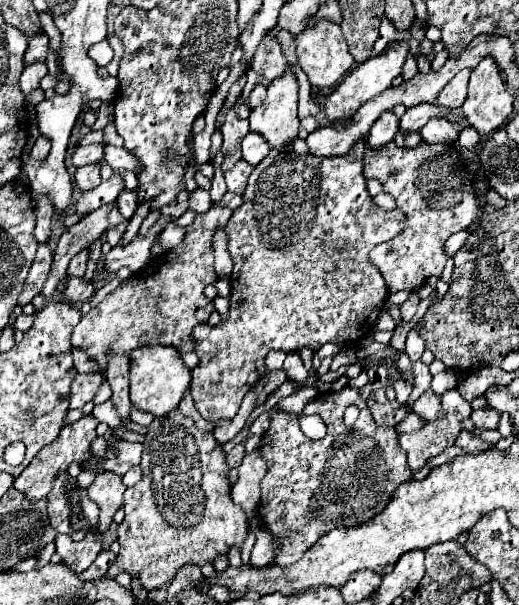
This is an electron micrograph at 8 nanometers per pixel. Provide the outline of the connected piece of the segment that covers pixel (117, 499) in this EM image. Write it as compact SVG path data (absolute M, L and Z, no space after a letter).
M100 472L92 486L88 488L88 496L100 506L100 524L98 530L106 532L108 526L114 520L114 514L122 506L122 496L126 492L126 486L122 482L122 476L114 472Z

